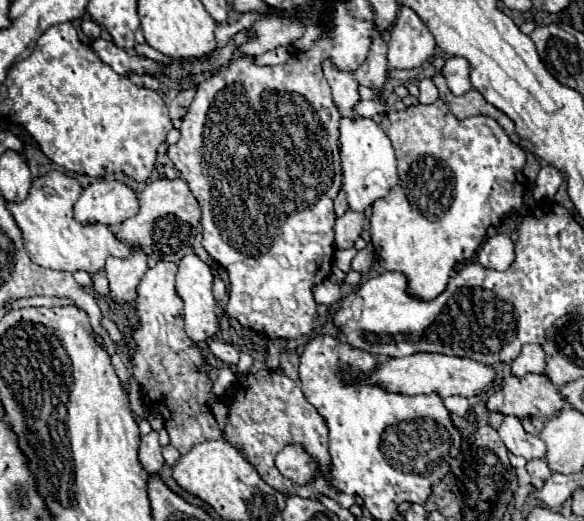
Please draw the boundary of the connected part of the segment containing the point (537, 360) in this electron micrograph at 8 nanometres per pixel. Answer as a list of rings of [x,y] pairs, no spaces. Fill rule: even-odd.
[[[524,345],[520,355],[512,361],[512,375],[542,373],[546,367],[546,355],[540,345]]]

